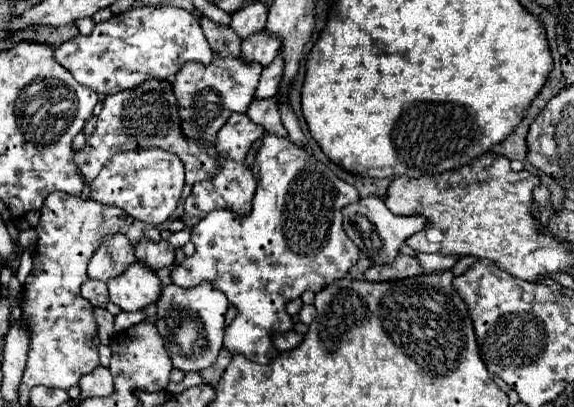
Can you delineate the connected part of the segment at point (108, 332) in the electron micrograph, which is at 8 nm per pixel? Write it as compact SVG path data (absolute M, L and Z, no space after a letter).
M95 307L94 317L99 327L99 339L103 345L109 345L109 339L113 335L113 315L106 309Z

